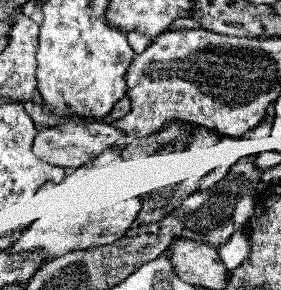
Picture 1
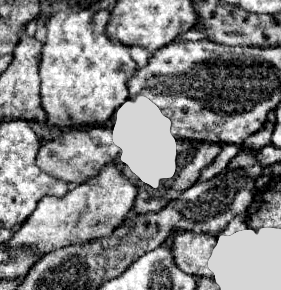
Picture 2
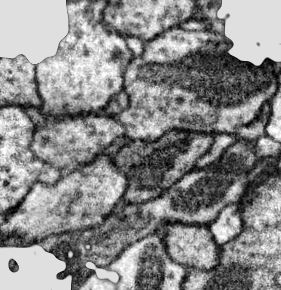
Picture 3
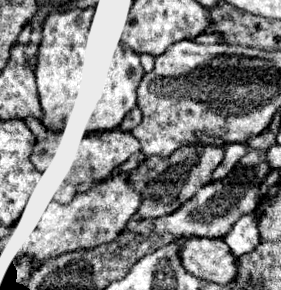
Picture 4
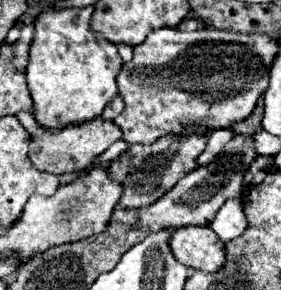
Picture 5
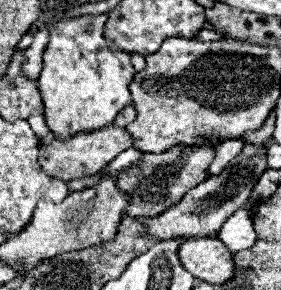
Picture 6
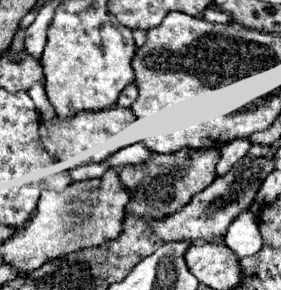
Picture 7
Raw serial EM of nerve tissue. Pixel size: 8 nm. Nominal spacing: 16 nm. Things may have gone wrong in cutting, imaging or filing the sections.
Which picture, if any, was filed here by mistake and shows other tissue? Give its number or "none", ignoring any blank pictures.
none

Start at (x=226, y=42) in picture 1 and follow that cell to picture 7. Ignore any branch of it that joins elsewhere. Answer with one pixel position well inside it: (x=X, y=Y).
(x=193, y=70)

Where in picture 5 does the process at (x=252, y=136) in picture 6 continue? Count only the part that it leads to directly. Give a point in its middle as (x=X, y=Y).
(x=250, y=125)

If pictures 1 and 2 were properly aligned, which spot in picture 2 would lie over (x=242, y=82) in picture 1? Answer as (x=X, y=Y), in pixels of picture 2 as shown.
(x=244, y=90)

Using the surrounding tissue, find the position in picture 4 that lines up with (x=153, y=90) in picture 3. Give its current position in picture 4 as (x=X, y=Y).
(x=162, y=103)

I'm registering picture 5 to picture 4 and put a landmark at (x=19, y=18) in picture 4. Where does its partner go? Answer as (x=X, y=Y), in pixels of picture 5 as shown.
(x=8, y=14)

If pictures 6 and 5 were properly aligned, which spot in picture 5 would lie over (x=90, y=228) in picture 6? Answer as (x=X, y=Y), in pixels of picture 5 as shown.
(x=82, y=221)

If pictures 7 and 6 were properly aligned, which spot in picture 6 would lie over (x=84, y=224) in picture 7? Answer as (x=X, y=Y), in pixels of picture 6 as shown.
(x=80, y=229)

